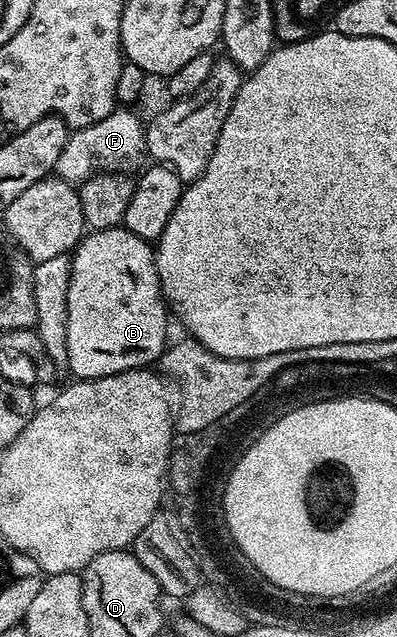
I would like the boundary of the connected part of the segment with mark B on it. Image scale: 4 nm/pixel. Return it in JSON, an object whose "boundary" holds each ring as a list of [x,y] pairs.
{"boundary":[[[120,225],[113,229],[101,229],[84,234],[83,238],[75,246],[70,256],[71,272],[69,273],[69,289],[67,290],[67,367],[72,371],[76,380],[100,379],[109,377],[113,373],[125,373],[129,369],[147,367],[154,364],[168,346],[167,319],[169,320],[169,308],[163,298],[163,290],[157,277],[157,265],[155,264],[155,252],[152,244],[146,239],[137,237],[126,227]]]}

